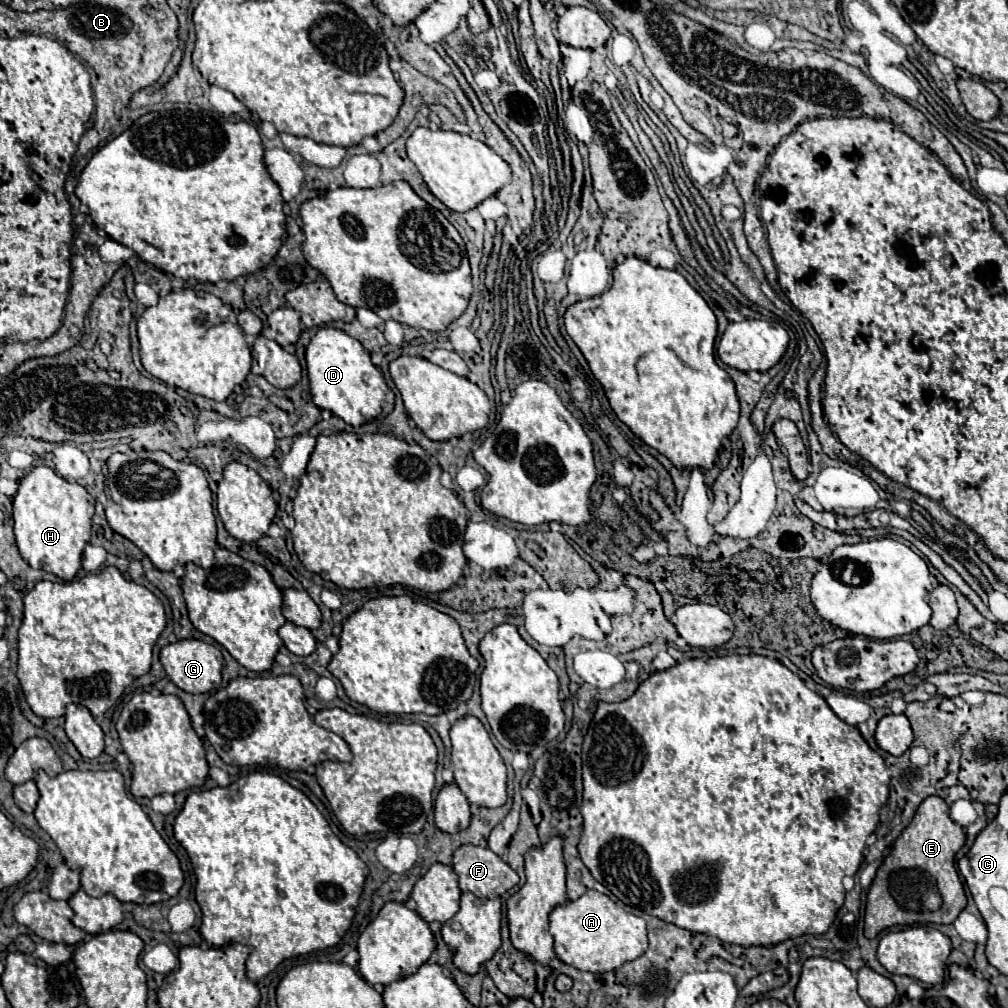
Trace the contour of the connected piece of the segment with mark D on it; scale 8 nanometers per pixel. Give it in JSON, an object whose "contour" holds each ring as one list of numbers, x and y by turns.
{"contour":[[320,328,306,346,306,368,310,394,320,410,328,410,346,424,358,428,364,422,384,418,394,408,394,394,372,364,364,346,338,328]]}

